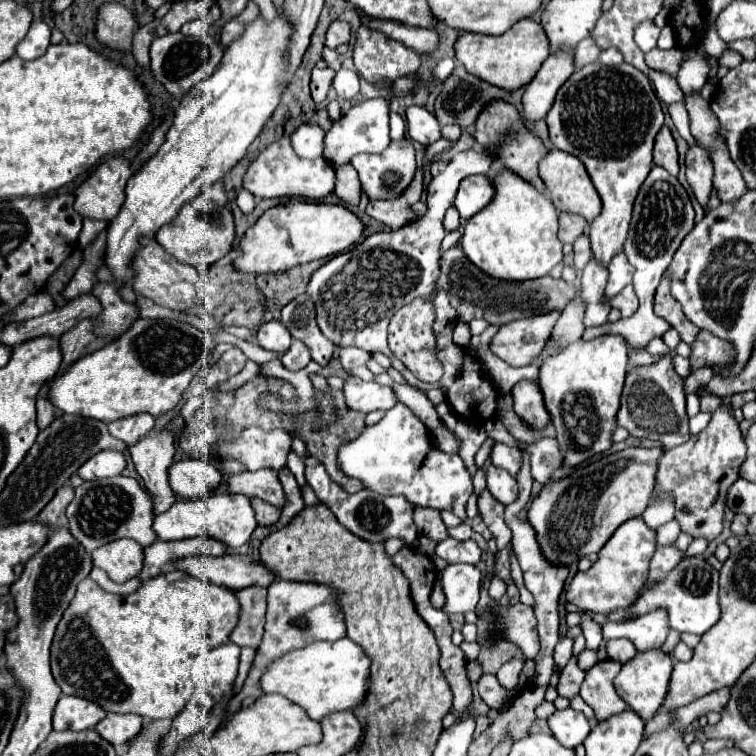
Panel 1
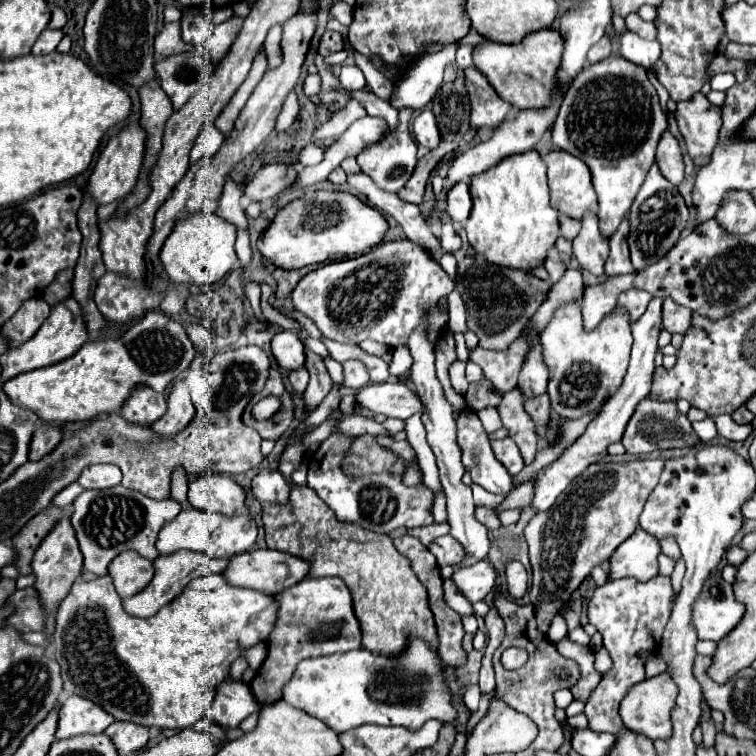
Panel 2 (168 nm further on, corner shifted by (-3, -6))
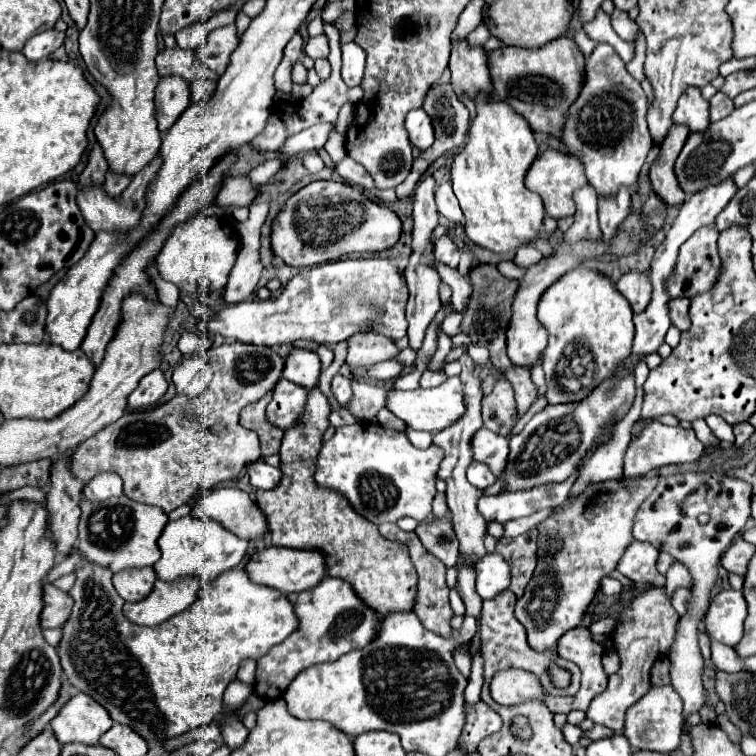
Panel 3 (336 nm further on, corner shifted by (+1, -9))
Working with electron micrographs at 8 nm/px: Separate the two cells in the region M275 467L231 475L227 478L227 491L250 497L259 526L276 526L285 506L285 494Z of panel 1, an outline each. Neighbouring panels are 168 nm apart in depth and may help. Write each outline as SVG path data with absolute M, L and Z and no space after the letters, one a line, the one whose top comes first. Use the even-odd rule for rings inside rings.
M264 467L256 471L231 475L226 481L227 491L231 494L257 497L283 509L286 501L278 473L280 472L275 467Z
M250 497L250 500L259 526L274 528L280 518L281 508L257 497Z

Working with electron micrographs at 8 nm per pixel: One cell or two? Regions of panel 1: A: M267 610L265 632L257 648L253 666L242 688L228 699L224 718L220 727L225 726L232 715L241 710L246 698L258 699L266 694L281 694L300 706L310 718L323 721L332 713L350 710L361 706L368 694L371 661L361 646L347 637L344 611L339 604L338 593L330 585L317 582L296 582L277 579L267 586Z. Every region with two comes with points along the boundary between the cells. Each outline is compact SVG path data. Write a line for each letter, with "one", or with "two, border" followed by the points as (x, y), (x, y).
A: two, border (346, 637), (333, 641), (318, 640), (278, 657), (260, 678), (260, 687), (265, 692)

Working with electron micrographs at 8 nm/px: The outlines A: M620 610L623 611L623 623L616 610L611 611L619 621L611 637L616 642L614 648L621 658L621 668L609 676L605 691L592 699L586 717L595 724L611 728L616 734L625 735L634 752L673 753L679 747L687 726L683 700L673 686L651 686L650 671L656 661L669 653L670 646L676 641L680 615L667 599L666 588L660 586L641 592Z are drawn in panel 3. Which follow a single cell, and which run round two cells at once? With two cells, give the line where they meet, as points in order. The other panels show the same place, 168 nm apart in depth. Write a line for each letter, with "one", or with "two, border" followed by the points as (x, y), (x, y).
A: two, border (652, 686), (626, 711), (622, 733)

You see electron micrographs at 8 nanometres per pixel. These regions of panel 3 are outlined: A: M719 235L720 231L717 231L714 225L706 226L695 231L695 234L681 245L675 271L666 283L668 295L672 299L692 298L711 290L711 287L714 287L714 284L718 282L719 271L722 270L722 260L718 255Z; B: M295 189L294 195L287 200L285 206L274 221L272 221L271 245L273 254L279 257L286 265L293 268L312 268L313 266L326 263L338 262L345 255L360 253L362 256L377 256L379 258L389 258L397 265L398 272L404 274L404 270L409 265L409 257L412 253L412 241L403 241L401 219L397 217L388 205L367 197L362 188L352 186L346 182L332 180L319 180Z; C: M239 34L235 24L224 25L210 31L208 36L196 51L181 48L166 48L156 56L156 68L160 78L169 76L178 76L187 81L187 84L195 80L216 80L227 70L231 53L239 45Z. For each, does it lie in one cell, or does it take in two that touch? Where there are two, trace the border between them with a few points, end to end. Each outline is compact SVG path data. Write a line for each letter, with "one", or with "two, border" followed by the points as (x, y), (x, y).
A: one
B: two, border (400, 240), (389, 248), (380, 250), (373, 255)
C: two, border (196, 51), (196, 57), (217, 76)

